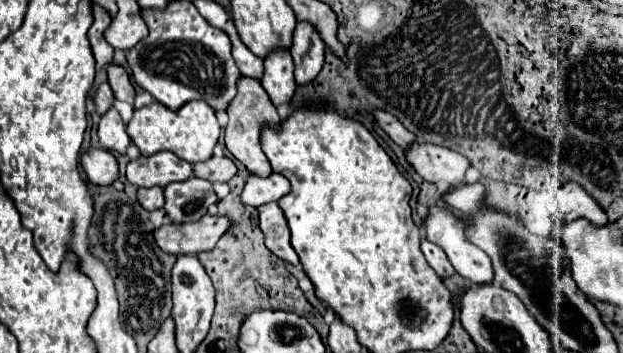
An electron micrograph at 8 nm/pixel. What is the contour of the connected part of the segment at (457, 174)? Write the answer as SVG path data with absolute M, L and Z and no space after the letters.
M415 143L407 149L407 161L429 183L457 187L465 183L465 173L471 167L469 159L447 147Z

